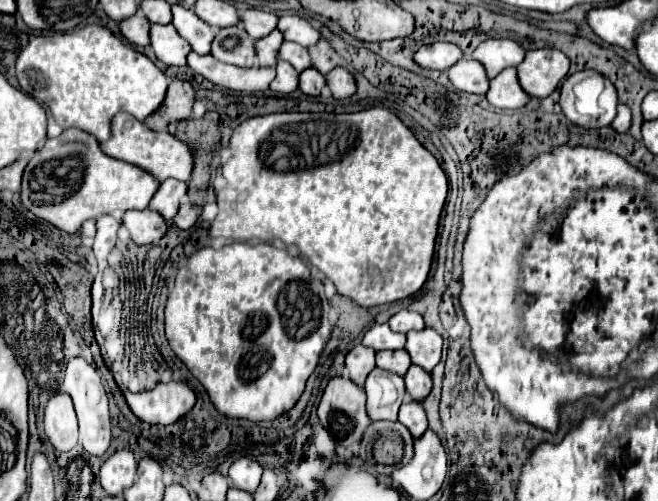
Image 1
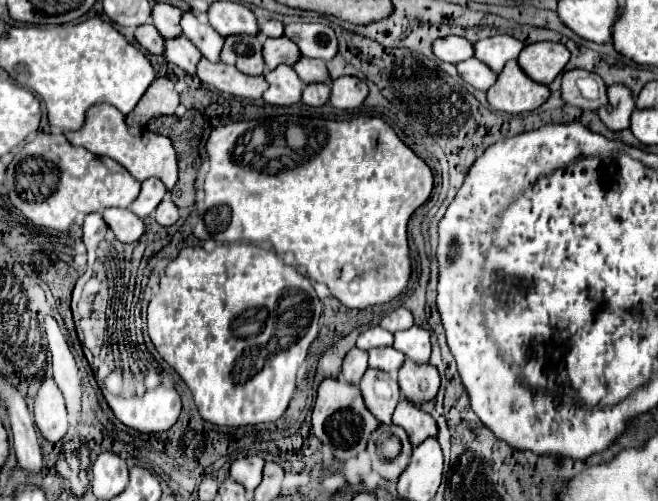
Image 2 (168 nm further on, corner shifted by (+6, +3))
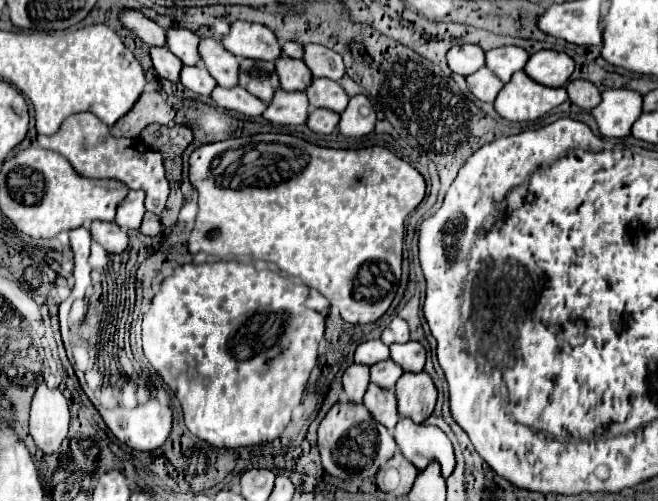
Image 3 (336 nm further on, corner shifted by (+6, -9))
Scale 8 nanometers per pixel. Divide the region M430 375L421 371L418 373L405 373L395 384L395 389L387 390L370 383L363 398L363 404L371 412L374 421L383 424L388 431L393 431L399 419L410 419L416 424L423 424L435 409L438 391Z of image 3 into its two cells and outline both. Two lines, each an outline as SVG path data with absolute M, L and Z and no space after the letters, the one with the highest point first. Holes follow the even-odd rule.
M421 371L405 373L395 384L399 419L410 419L423 424L435 409L438 391L430 375Z
M370 383L363 398L363 404L371 412L374 421L393 431L399 421L397 399L393 389L380 388Z

